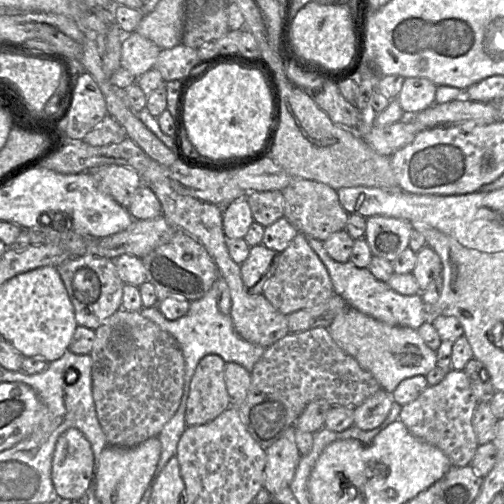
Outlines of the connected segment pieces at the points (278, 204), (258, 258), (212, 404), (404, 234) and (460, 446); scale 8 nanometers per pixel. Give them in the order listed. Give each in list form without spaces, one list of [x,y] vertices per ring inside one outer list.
[[[282,191],[248,192],[247,201],[250,205],[253,220],[267,227],[284,217],[284,196]]]
[[[262,244],[250,248],[248,258],[240,265],[242,281],[249,294],[262,294],[265,283],[275,271],[278,255]]]
[[[216,354],[199,361],[190,383],[185,412],[187,426],[206,424],[232,405],[225,383],[225,364]]]
[[[372,216],[366,220],[365,240],[373,256],[392,262],[409,247],[412,223],[392,217]]]
[[[452,369],[439,384],[428,386],[416,400],[402,406],[399,420],[414,437],[440,449],[452,467],[465,467],[471,464],[479,446],[472,426],[478,404],[466,373]]]

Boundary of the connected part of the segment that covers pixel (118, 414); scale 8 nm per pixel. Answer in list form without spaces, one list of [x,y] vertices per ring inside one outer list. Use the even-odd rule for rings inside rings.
[[[122,308],[108,317],[96,330],[92,357],[92,394],[97,417],[108,445],[132,448],[157,437],[177,411],[183,395],[185,362],[176,339],[141,315]]]

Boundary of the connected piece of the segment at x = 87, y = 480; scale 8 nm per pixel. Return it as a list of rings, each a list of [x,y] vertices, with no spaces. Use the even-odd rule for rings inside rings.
[[[76,428],[67,429],[58,438],[52,460],[55,496],[71,503],[84,498],[95,473],[90,442]]]

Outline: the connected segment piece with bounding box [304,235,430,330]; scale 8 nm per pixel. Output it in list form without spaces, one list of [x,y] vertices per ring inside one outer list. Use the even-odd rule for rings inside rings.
[[[304,235],[325,265],[330,276],[335,294],[341,296],[348,306],[389,326],[409,327],[417,330],[428,320],[425,303],[421,294],[402,295],[391,289],[387,283],[377,280],[367,268],[357,268],[351,262],[340,263],[333,260],[326,252],[323,242],[309,235]]]

